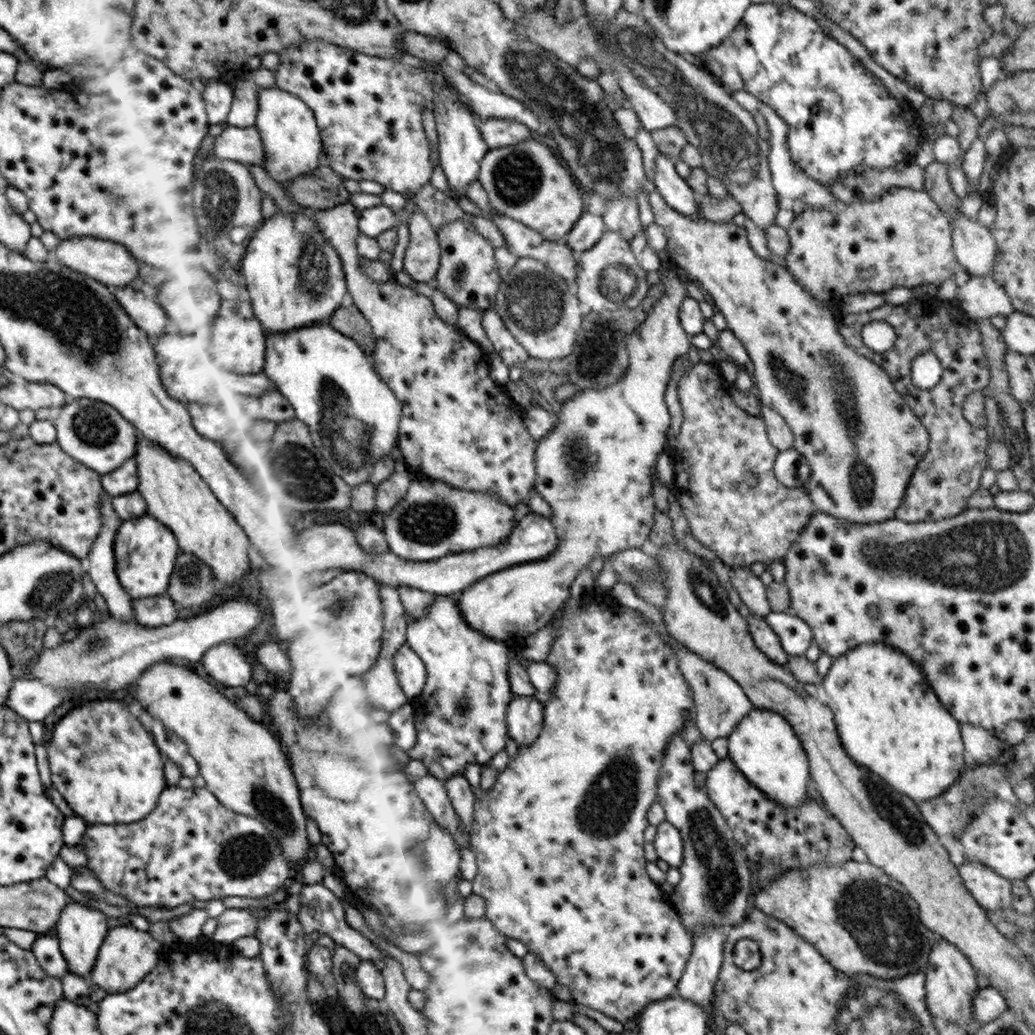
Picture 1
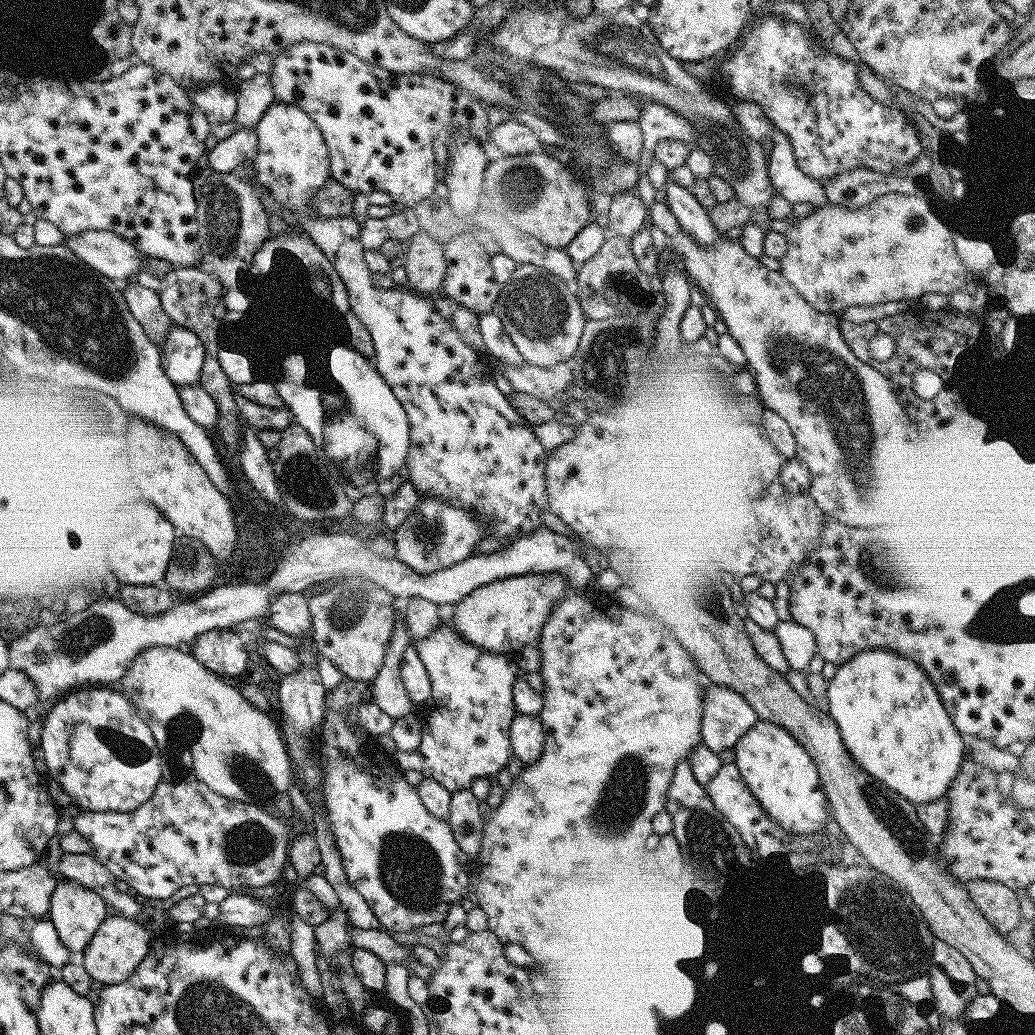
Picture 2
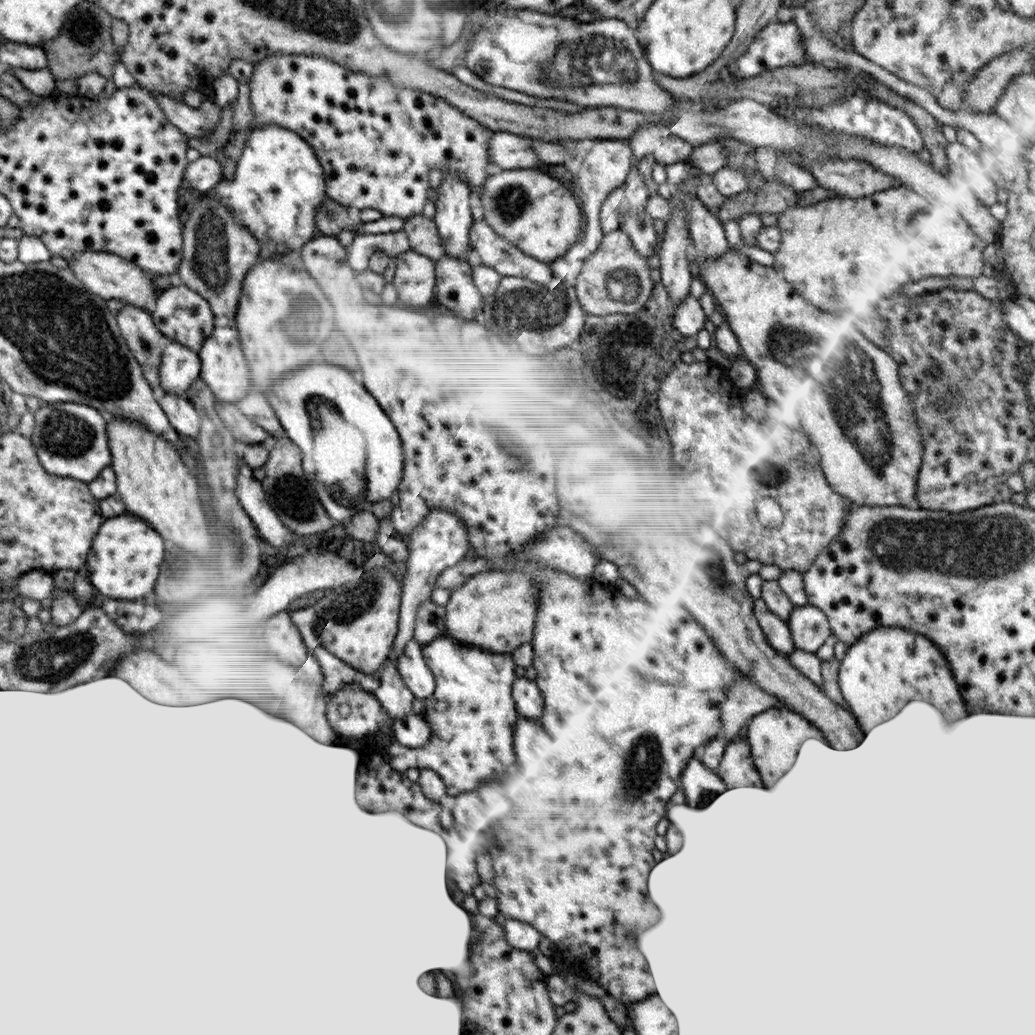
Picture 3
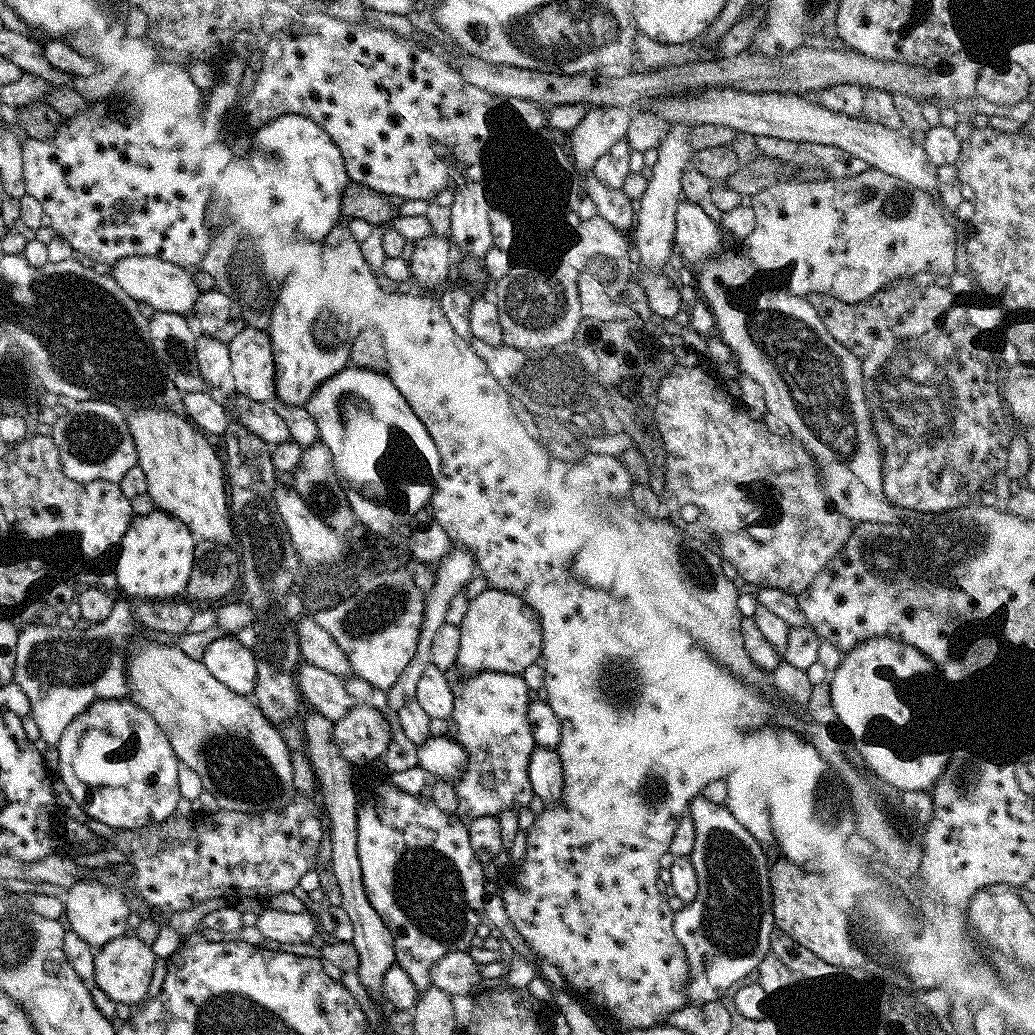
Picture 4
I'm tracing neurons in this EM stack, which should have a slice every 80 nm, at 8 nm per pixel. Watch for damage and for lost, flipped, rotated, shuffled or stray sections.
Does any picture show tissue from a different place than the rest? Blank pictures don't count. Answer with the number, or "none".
none

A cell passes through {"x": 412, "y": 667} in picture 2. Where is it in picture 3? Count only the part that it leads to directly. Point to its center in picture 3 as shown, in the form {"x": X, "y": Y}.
{"x": 414, "y": 670}

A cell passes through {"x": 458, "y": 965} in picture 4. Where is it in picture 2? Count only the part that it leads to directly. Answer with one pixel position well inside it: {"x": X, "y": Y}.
{"x": 382, "y": 945}

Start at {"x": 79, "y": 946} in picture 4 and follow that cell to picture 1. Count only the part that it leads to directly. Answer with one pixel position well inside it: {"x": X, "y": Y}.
{"x": 50, "y": 958}

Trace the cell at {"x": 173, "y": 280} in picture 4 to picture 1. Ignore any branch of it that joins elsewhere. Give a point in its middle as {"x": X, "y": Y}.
{"x": 107, "y": 261}

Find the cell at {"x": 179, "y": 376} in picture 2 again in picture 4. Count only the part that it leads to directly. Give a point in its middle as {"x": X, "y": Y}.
{"x": 214, "y": 360}

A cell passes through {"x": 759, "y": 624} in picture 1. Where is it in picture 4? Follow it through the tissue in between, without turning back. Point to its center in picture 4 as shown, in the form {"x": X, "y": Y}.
{"x": 764, "y": 654}

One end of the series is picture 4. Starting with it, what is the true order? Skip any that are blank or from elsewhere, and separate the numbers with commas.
4, 3, 2, 1

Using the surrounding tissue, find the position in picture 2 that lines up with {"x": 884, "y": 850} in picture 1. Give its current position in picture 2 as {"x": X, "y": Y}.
{"x": 888, "y": 860}

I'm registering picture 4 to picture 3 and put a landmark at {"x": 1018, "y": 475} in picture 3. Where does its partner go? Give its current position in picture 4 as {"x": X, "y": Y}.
{"x": 987, "y": 474}

